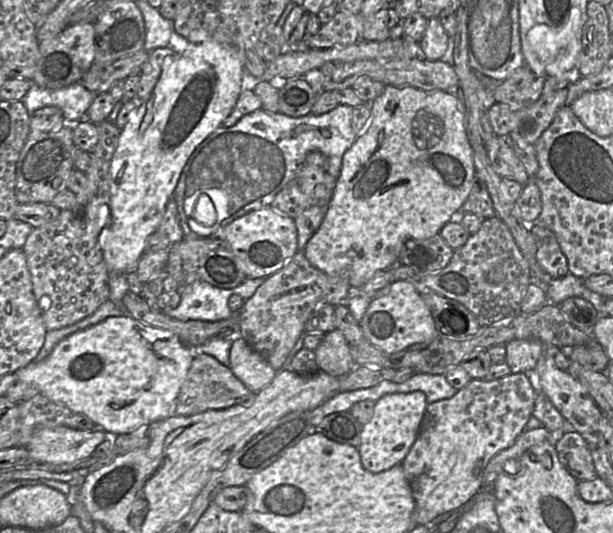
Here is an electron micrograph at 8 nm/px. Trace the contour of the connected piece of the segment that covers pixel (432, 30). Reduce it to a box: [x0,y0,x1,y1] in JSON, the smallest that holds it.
[419,17,453,65]

